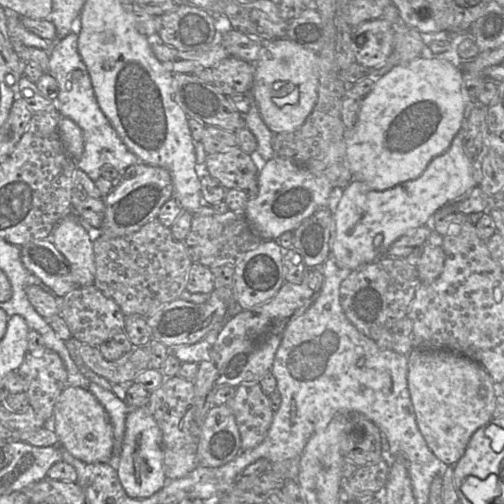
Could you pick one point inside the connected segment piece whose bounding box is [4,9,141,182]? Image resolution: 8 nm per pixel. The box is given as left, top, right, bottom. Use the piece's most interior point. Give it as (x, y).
(76, 100)

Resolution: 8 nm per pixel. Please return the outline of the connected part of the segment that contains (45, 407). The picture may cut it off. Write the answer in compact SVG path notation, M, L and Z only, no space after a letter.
M51 349L27 353L17 372L27 381L29 405L46 423L53 417L55 403L67 386L67 370L59 354Z

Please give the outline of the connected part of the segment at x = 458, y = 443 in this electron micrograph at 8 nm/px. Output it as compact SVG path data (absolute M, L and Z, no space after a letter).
M412 349L408 389L417 426L429 449L445 465L455 466L472 435L492 419L497 385L477 362L445 349Z

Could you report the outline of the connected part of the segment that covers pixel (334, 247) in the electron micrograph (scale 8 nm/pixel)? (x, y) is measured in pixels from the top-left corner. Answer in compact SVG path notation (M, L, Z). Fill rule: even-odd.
M459 131L450 148L430 161L424 172L414 180L409 180L383 191L373 190L360 180L354 180L344 190L341 200L333 213L334 233L331 238L331 256L337 265L346 270L355 270L362 265L373 263L384 257L389 247L410 230L427 225L429 218L450 203L476 186L473 160L464 150L464 132Z

